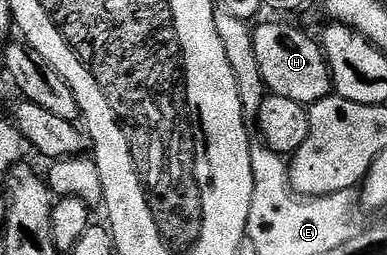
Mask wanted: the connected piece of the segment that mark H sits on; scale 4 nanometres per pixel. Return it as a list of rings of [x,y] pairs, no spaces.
[[[260,21],[254,27],[255,55],[257,56],[257,68],[261,68],[263,85],[270,93],[277,96],[285,96],[294,102],[310,104],[319,102],[332,93],[331,69],[327,66],[327,56],[323,53],[323,47],[318,41],[315,42],[307,34],[302,34],[295,26],[282,26],[279,22]]]

